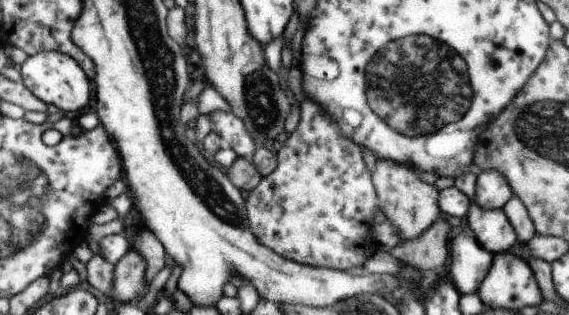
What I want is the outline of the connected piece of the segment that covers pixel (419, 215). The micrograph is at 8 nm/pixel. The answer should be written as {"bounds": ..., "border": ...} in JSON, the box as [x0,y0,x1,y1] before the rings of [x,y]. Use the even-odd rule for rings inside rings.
{"bounds":[371,158,438,240],"border":[[[378,158],[371,172],[371,183],[377,198],[377,209],[386,217],[388,223],[396,227],[401,240],[410,240],[433,226],[438,217],[436,188],[422,183],[418,171],[410,166]]]}

